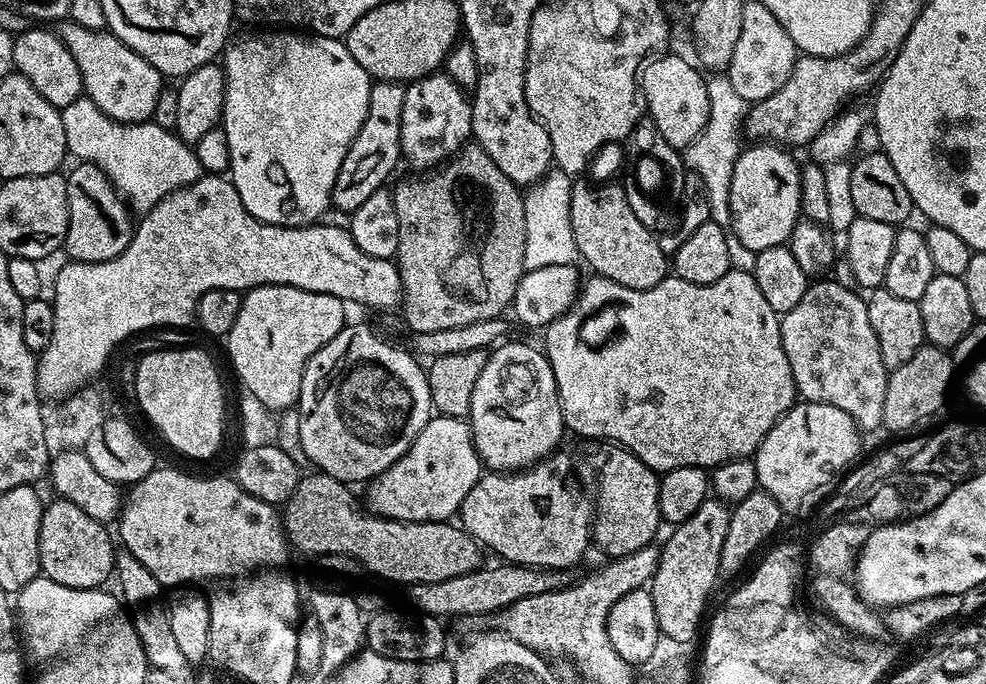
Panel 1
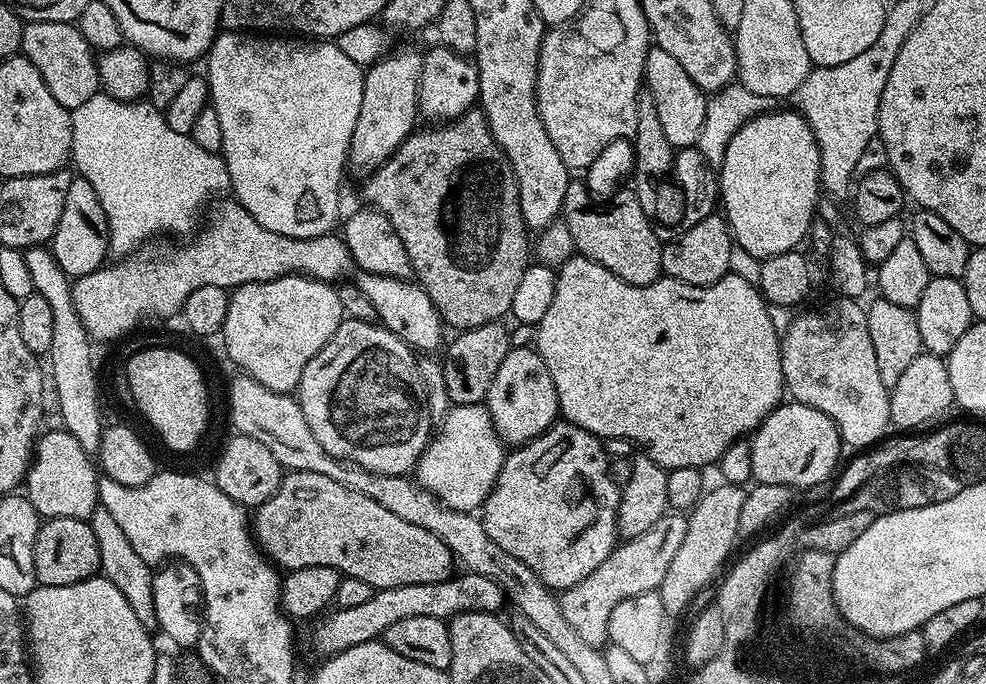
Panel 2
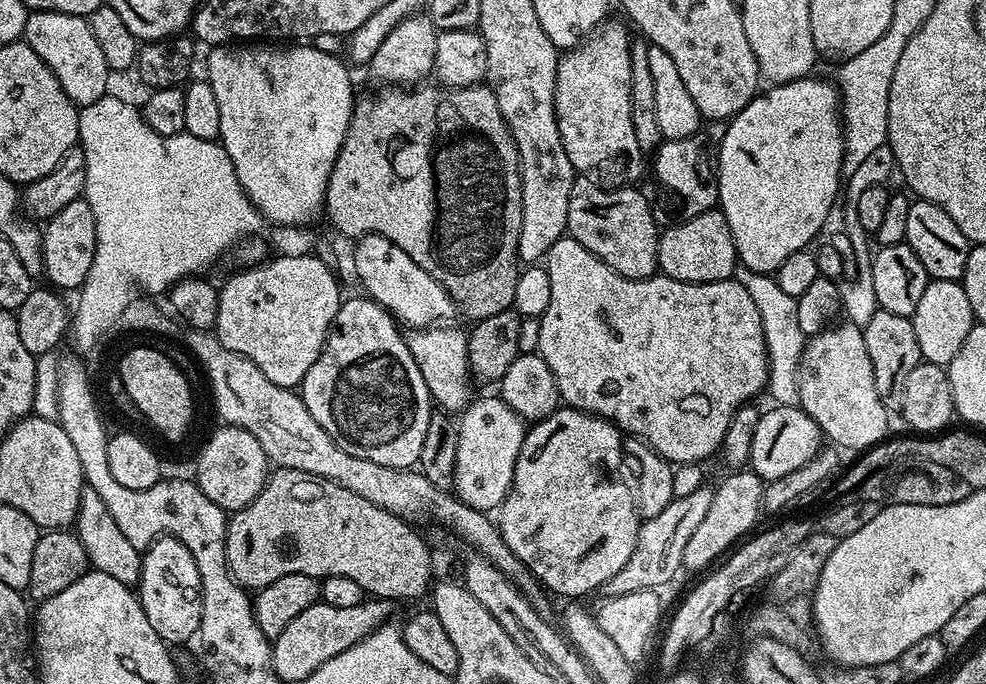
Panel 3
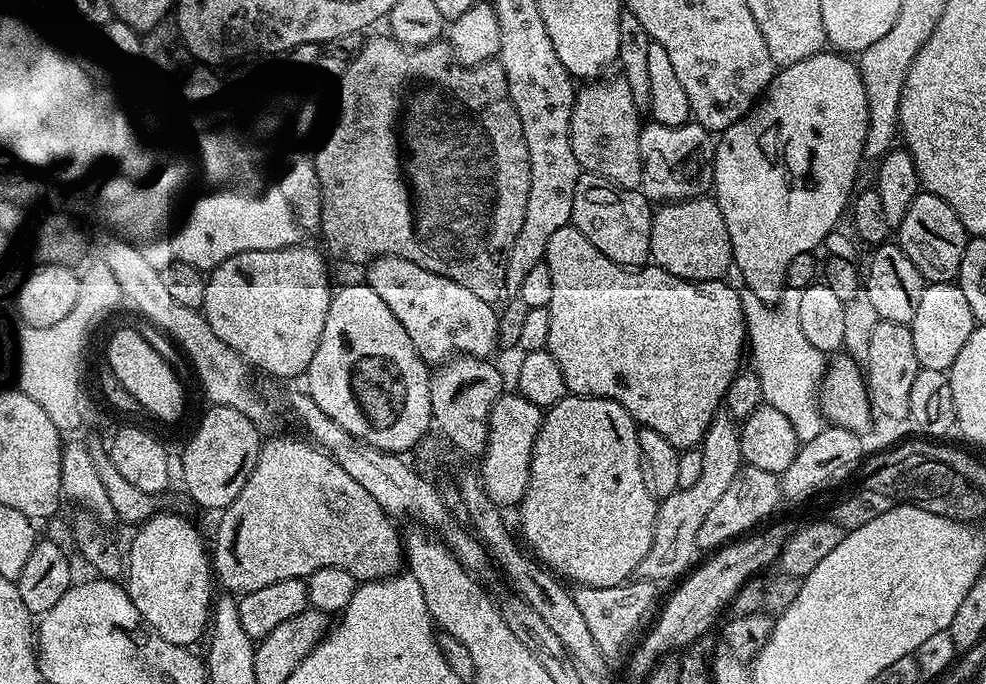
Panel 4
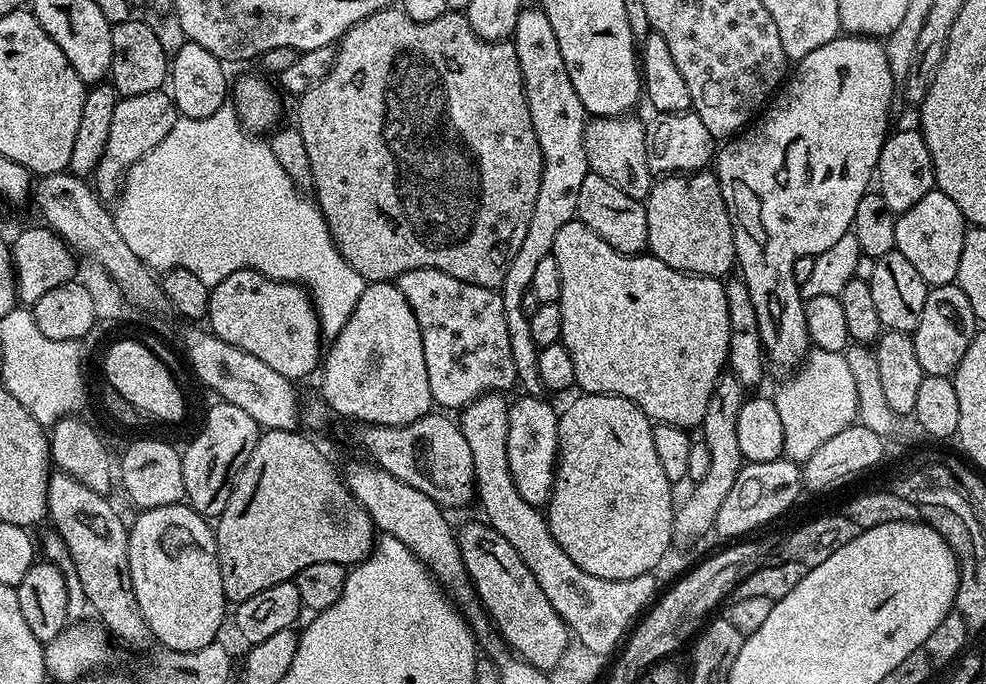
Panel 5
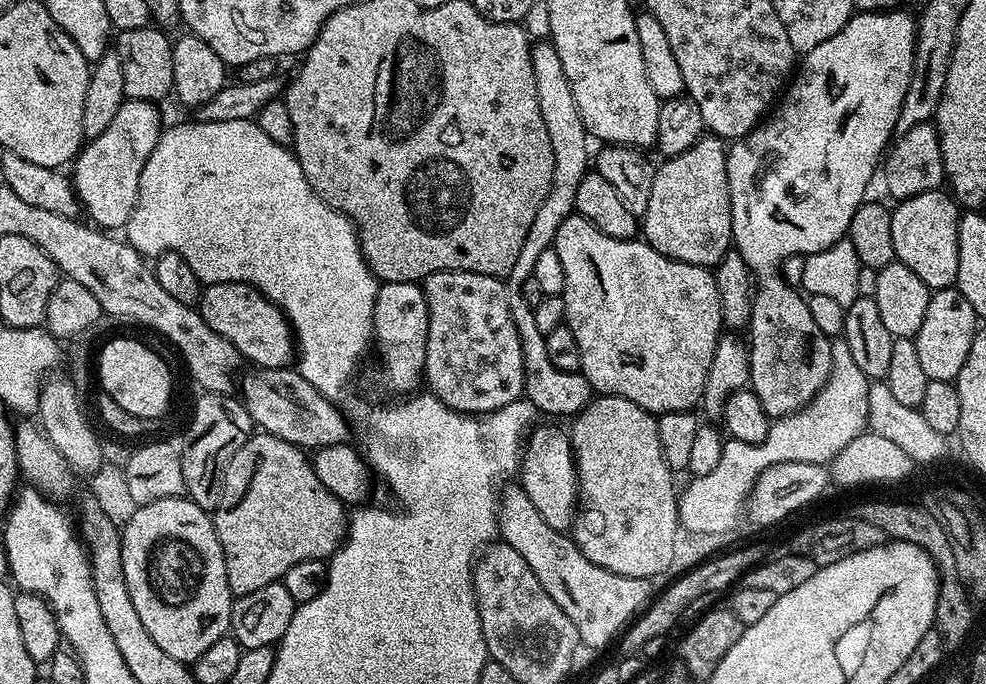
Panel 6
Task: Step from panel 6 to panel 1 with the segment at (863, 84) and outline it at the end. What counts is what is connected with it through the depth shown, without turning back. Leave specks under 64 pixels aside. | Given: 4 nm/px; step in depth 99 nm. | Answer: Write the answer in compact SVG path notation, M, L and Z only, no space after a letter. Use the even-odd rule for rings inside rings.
M756 142L745 147L734 166L734 178L730 178L730 198L728 199L728 215L730 230L738 234L738 242L746 246L746 250L760 252L767 247L787 245L792 237L794 226L802 218L800 211L800 174L801 165L791 156L787 147L775 142Z

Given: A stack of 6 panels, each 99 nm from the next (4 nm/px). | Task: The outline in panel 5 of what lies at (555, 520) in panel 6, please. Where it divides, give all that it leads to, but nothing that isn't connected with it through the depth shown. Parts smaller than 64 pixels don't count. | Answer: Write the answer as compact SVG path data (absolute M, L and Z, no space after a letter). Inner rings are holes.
M527 394L521 397L521 400L513 399L508 409L508 461L518 494L522 494L526 502L544 506L552 496L552 483L556 480L560 418L557 409L552 409L544 398Z

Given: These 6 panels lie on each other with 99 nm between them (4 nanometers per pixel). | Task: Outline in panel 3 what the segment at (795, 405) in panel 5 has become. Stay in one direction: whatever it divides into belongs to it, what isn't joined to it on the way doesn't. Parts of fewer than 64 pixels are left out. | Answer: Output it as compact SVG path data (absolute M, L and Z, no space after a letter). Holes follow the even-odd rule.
M743 266L737 267L735 279L742 286L746 286L750 298L754 298L754 306L758 306L758 314L762 318L762 334L766 338L768 347L768 382L767 395L772 395L777 405L792 406L798 401L798 366L802 358L802 350L806 337L798 326L798 306L796 298L780 290L775 275L767 272L755 272Z

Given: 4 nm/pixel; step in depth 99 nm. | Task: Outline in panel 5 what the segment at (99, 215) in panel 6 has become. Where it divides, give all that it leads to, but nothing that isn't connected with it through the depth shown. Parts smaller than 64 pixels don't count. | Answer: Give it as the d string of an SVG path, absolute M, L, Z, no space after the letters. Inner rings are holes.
M167 91L134 94L117 99L114 118L110 122L110 138L94 173L96 195L105 202L115 201L122 187L122 173L131 168L134 162L150 154L150 150L154 150L154 146L158 146L158 142L162 142L170 130L174 130L177 119L176 103Z

